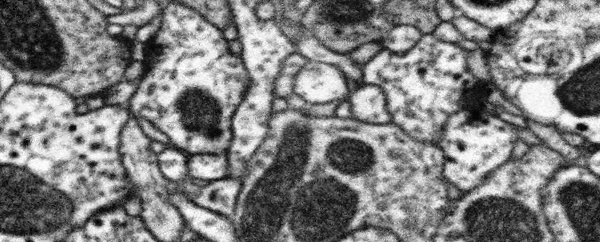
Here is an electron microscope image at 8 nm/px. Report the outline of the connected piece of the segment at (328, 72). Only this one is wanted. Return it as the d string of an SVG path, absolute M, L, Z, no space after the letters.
M309 60L294 75L293 93L309 106L347 100L351 91L347 78L338 67Z

